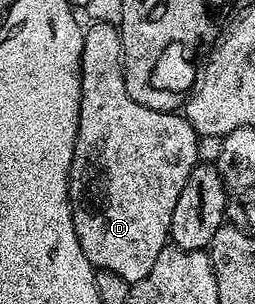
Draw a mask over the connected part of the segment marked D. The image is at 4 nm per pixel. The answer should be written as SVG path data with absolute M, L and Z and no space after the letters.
M90 23L84 34L81 109L69 171L69 205L73 211L77 241L94 269L119 274L119 278L134 284L151 274L155 258L159 258L161 251L170 243L171 214L175 210L175 202L183 191L183 182L187 182L191 170L199 163L198 135L184 115L139 106L139 102L127 94L125 72L121 69L118 25Z

